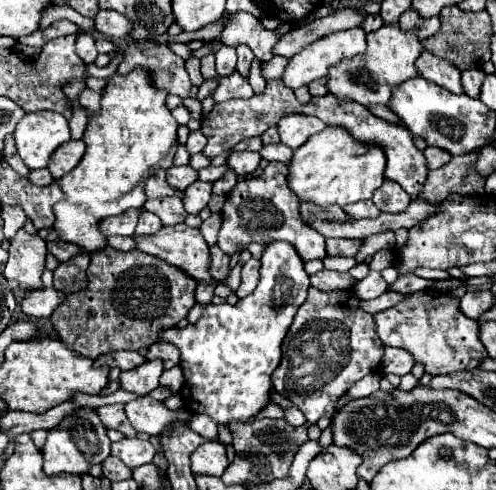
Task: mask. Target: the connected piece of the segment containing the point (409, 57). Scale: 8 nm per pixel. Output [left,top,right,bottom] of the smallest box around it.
[326,23,424,105]

